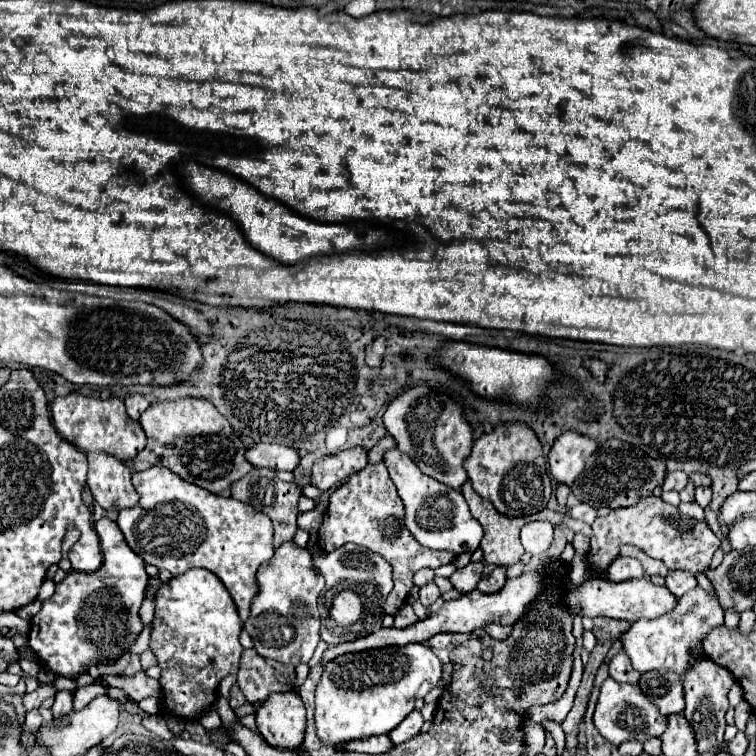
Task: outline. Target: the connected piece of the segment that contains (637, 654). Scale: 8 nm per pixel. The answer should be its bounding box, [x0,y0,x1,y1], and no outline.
[620,586,724,674]

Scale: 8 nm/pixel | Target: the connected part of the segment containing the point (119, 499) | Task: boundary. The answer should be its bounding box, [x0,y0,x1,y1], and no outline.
[88,452,138,510]

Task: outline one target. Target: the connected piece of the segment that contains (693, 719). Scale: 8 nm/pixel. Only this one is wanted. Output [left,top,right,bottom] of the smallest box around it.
[682,660,732,754]

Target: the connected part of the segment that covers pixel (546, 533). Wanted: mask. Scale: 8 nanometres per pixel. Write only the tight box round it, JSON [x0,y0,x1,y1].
[520,522,554,556]

